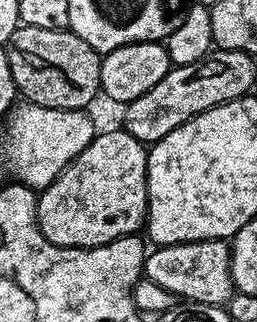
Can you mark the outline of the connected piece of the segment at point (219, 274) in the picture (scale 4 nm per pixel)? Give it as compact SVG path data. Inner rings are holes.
M225 240L185 241L179 245L160 245L151 248L146 254L145 280L158 284L164 291L174 294L178 299L199 301L205 305L225 306L226 300L236 292L232 271L230 270L230 245Z

